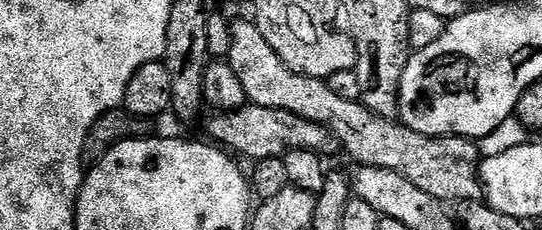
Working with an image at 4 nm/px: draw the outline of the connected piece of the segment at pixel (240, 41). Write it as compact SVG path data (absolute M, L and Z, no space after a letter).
M252 20L235 21L230 31L232 52L228 61L253 105L287 110L304 120L326 126L355 158L358 166L400 172L400 176L412 180L416 188L428 192L428 196L443 204L472 202L483 193L479 150L471 139L457 136L429 138L409 130L393 118L374 114L361 101L354 99L353 102L337 94L329 81L297 74L280 60L280 56L276 56L276 52L272 52L272 44L264 40L260 28Z

